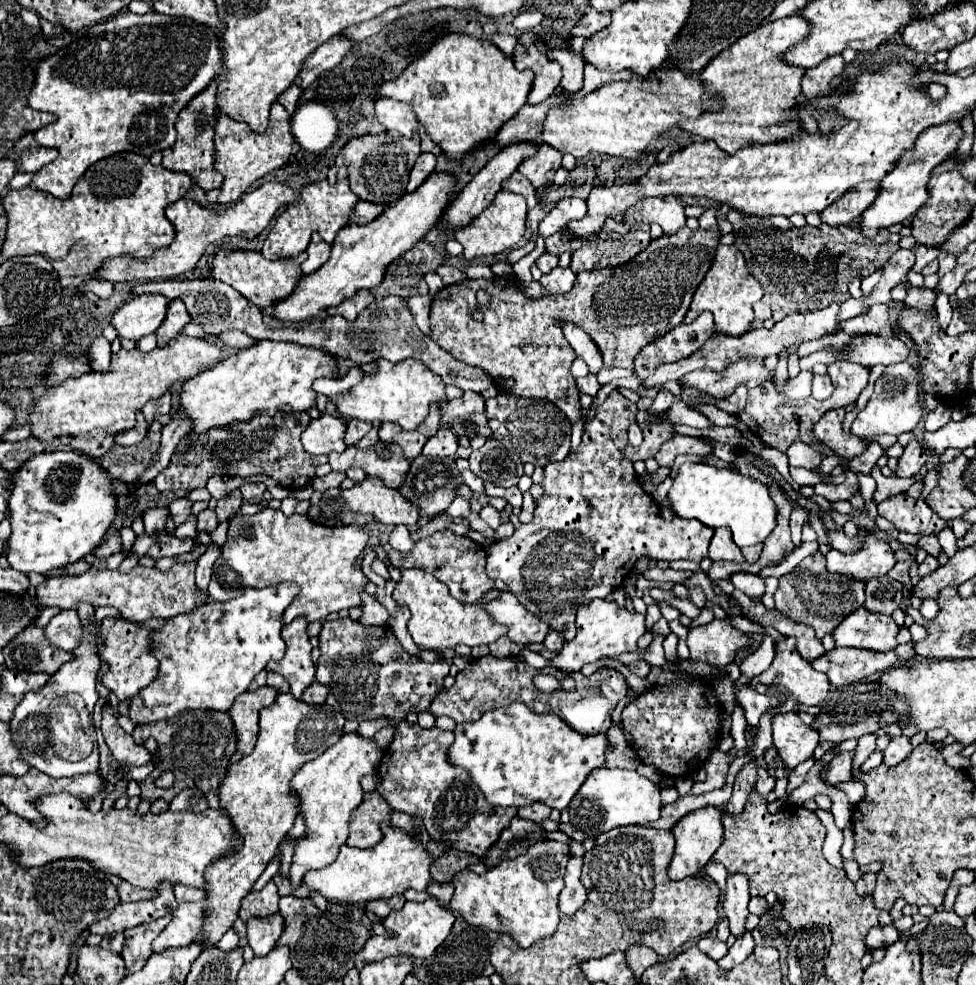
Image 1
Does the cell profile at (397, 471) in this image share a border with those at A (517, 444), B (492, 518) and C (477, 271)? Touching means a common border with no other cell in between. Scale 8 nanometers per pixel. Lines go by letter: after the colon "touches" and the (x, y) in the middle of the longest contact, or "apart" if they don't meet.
A: apart
B: apart
C: apart

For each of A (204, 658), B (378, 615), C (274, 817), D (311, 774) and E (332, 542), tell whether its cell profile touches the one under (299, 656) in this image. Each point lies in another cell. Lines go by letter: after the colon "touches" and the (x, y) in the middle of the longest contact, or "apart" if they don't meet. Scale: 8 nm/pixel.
A: touches (285, 648)
B: apart
C: touches (293, 695)
D: apart
E: touches (295, 617)

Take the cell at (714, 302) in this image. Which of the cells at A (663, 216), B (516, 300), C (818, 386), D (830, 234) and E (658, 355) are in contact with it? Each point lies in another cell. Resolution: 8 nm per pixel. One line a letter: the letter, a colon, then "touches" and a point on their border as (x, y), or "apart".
A: apart
B: touches (700, 282)
C: apart
D: touches (749, 270)
E: touches (712, 319)

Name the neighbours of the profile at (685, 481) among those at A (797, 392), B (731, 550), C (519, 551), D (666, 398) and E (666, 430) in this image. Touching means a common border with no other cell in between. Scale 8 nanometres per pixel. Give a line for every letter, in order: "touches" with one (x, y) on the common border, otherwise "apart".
A: apart
B: touches (731, 534)
C: touches (695, 519)
D: apart
E: apart

